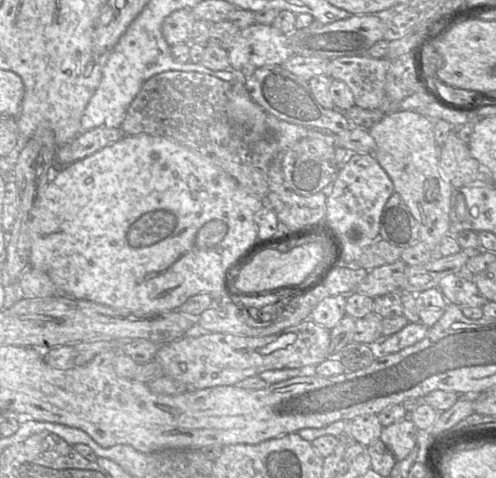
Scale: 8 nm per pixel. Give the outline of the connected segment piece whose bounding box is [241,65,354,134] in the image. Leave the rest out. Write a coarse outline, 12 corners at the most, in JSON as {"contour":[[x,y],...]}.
{"contour":[[282,65],[241,72],[280,120],[331,134],[354,127]]}

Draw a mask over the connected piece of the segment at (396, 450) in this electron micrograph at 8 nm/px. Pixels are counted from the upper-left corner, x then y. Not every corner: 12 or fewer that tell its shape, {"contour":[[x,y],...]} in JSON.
{"contour":[[409,417],[383,427],[380,440],[397,461],[418,446]]}

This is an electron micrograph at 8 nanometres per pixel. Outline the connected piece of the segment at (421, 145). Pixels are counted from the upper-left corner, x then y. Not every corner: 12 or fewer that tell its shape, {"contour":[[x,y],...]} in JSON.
{"contour":[[386,114],[374,157],[419,224],[432,259],[450,231],[454,187],[434,121]]}

